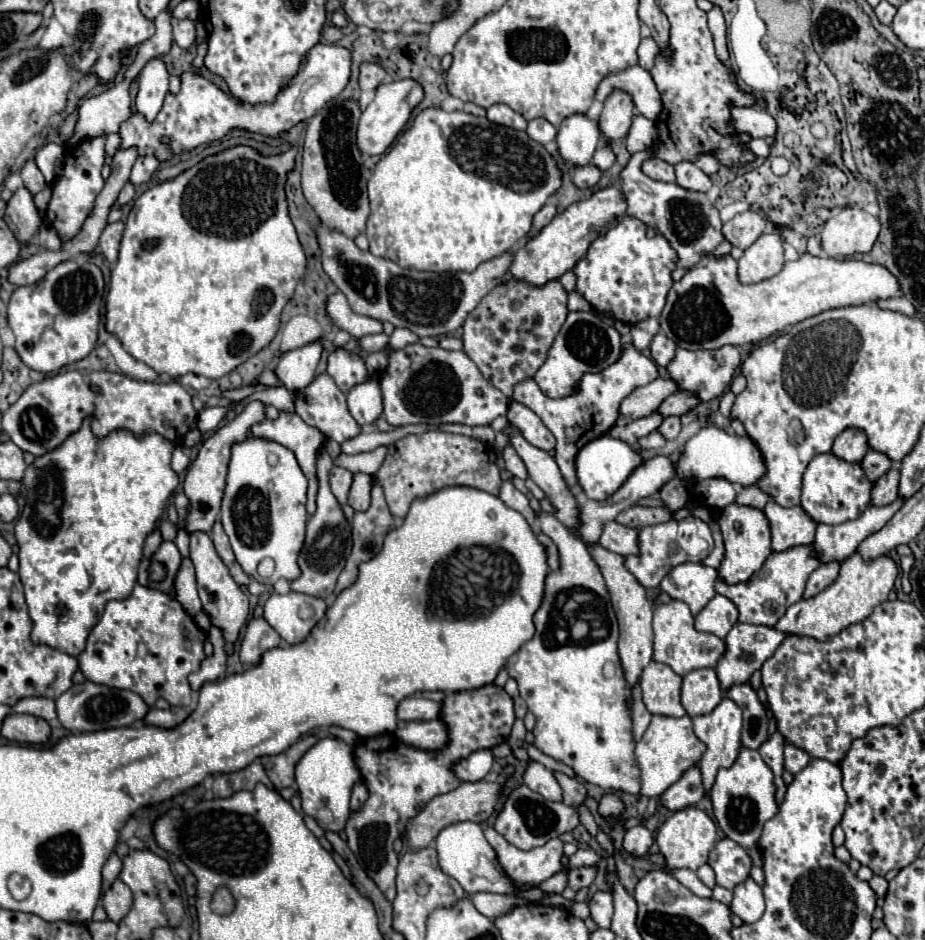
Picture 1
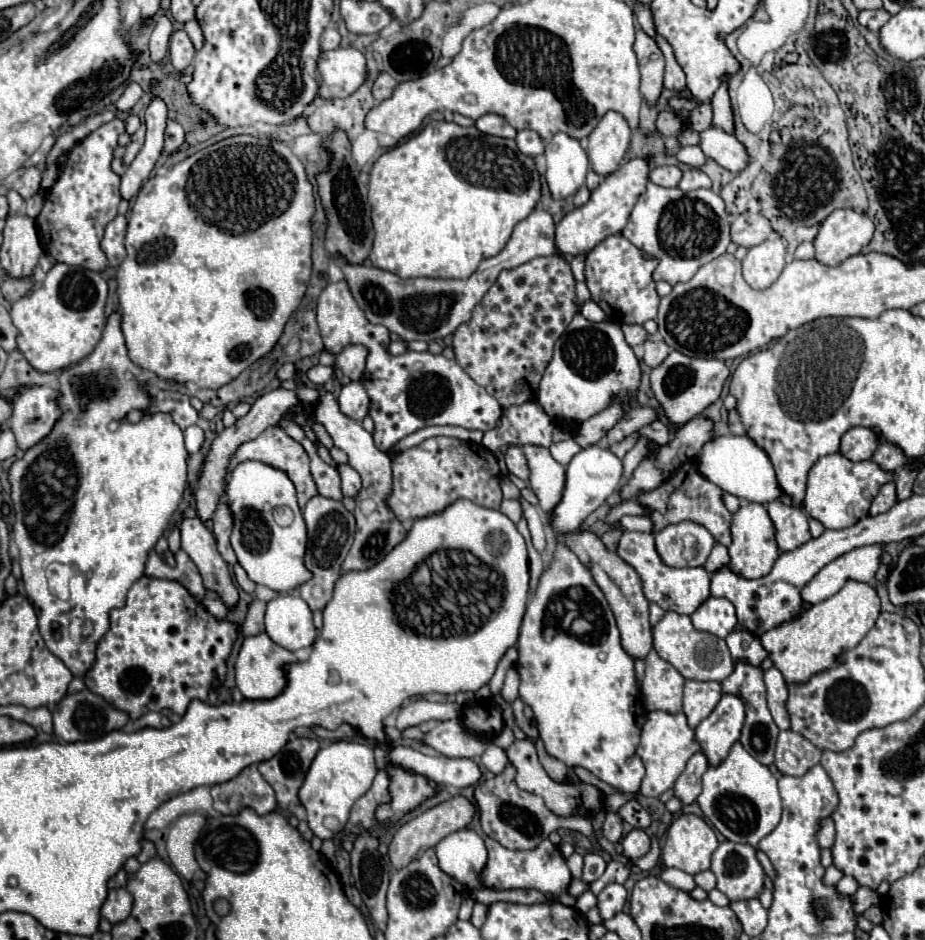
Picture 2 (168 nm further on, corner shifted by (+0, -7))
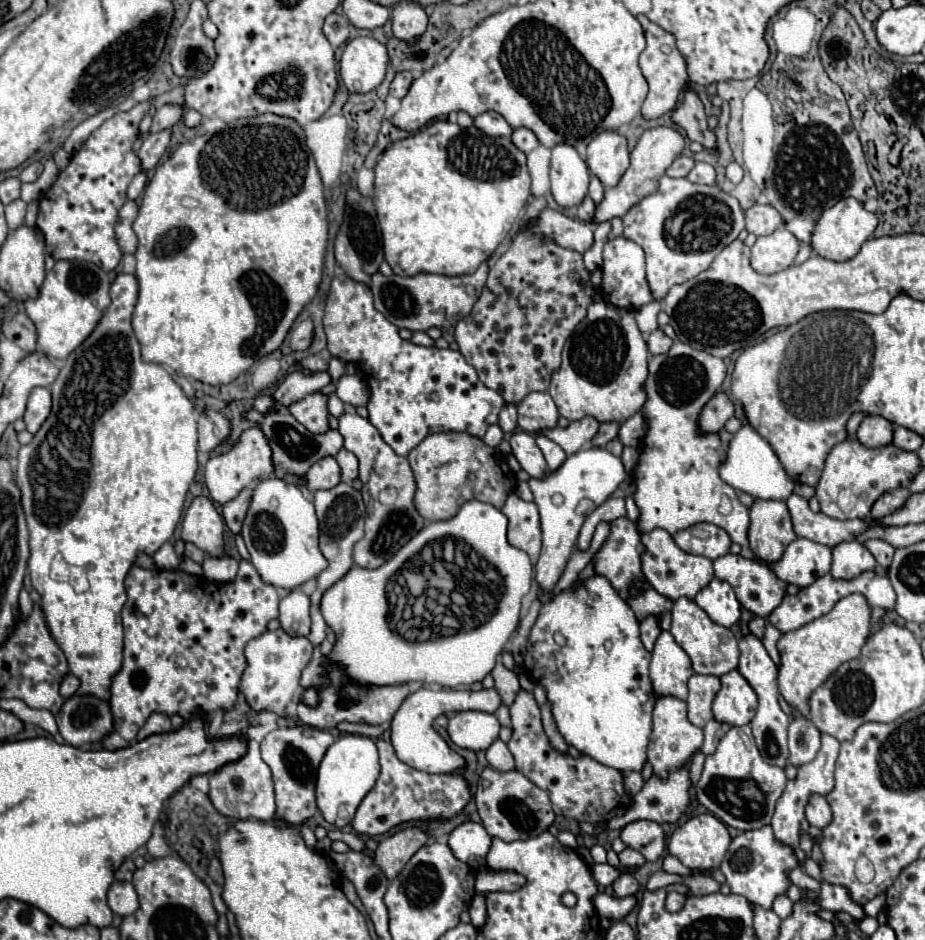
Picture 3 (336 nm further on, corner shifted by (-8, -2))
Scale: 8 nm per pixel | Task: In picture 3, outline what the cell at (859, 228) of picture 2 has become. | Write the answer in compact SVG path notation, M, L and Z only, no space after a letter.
M856 198L838 200L832 208L824 210L820 220L816 222L816 228L812 232L812 250L816 250L818 256L828 260L836 260L836 262L850 260L858 254L860 246L872 236L876 226L878 226L878 218L872 212L868 212L862 206L862 202L858 202Z

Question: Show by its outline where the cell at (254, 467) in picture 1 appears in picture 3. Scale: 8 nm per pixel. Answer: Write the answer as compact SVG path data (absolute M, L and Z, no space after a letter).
M280 478L260 480L254 488L250 510L244 518L242 536L250 552L250 562L266 584L276 588L296 588L310 578L316 578L326 566L326 558L318 548L318 518L312 500L304 498L302 490Z

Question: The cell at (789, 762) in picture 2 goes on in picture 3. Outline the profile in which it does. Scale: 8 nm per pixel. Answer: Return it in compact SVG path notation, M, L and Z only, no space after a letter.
M794 718L788 728L790 764L800 766L810 762L820 750L820 732L808 718Z

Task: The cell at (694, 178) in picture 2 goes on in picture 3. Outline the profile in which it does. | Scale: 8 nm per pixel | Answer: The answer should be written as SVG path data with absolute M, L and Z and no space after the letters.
M698 162L698 164L690 170L688 180L690 180L690 182L696 182L696 184L714 184L714 180L716 180L716 170L714 170L710 164L706 164L706 162Z

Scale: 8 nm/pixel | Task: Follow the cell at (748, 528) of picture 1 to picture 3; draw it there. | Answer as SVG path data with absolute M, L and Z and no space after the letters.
M756 500L754 506L750 508L750 530L748 530L748 540L752 552L762 560L762 562L776 562L782 558L786 546L794 542L798 536L794 534L790 512L786 502L782 500Z

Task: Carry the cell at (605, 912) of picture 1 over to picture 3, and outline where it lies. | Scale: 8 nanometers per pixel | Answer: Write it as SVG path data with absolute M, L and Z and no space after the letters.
M622 874L620 878L616 878L616 882L612 884L614 888L614 896L630 896L638 892L638 880L632 874Z

